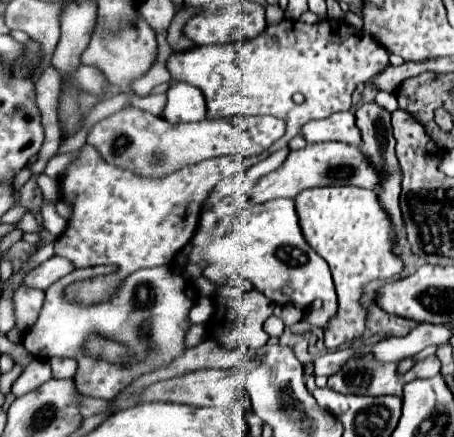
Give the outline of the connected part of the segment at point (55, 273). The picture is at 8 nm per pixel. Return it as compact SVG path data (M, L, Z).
M59 256L49 258L47 262L43 262L41 266L37 266L35 270L31 270L25 278L25 286L27 288L39 288L39 290L47 290L55 280L63 278L65 274L69 274L73 270L73 264L69 260L63 260Z

